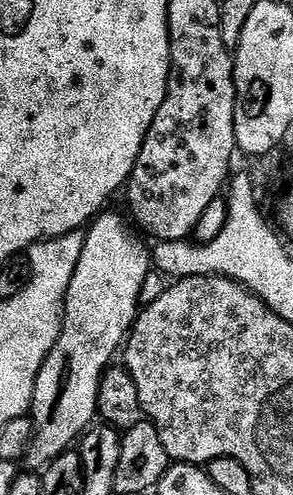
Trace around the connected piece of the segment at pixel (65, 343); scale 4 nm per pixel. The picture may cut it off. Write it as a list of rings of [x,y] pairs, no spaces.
[[[112,210],[104,211],[102,214],[95,217],[91,221],[89,227],[86,229],[83,238],[83,249],[81,250],[81,262],[77,262],[77,270],[73,274],[73,282],[69,282],[69,294],[65,302],[65,310],[63,311],[63,329],[59,335],[59,341],[53,346],[53,350],[45,358],[45,362],[41,366],[41,370],[37,374],[37,382],[33,390],[33,402],[31,403],[30,417],[35,425],[35,436],[31,439],[30,446],[27,447],[26,459],[32,460],[33,463],[39,464],[38,466],[46,466],[51,461],[56,460],[61,453],[68,451],[72,447],[71,444],[80,439],[96,423],[98,413],[98,388],[102,382],[105,369],[112,363],[111,355],[115,351],[124,347],[125,341],[130,333],[132,326],[135,324],[135,318],[140,311],[141,305],[139,302],[139,291],[141,290],[141,282],[145,282],[145,278],[153,270],[153,252],[147,244],[142,235],[136,229],[130,228],[117,213],[111,212]]]

